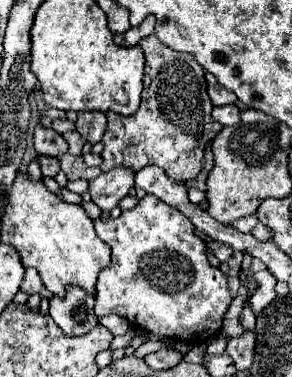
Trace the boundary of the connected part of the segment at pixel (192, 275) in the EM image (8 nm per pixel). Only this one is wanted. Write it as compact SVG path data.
M144 196L132 210L124 210L116 220L96 220L94 224L96 234L112 248L112 264L98 276L96 316L120 314L132 326L138 326L158 338L206 342L218 334L222 318L232 302L228 278L220 268L210 266L204 240L182 212L164 204L156 196Z

